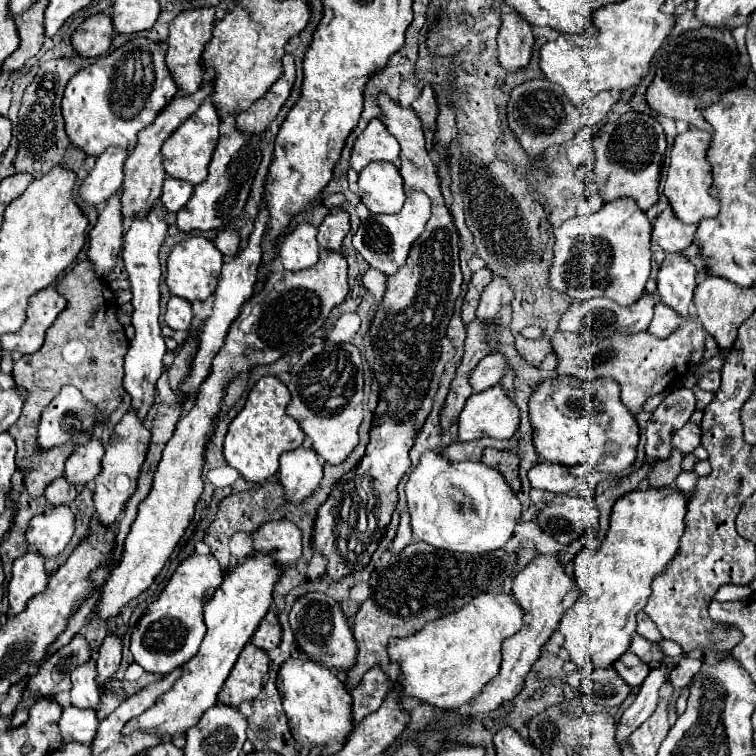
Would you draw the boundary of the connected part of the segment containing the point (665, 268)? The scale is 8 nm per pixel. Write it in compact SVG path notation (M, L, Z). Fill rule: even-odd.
M682 253L666 255L656 277L656 285L660 303L674 309L680 317L690 319L690 303L696 289L696 267Z

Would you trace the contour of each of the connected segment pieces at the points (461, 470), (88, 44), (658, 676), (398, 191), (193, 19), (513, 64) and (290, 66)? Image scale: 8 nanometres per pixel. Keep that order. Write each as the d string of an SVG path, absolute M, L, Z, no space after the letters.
M428 449L420 457L420 463L408 475L408 483L404 491L408 499L410 527L414 537L418 537L420 541L432 547L458 551L458 553L486 553L504 547L506 541L514 535L514 527L522 513L522 505L516 493L512 493L508 483L500 477L500 473L494 467L488 467L482 461L452 463L442 457L442 449Z
M104 13L88 17L72 35L74 51L84 59L104 55L110 49L112 33L114 33L114 27L110 21L112 19Z
M664 667L652 669L650 675L644 679L642 689L634 703L622 713L616 725L616 745L618 749L624 749L628 743L628 735L638 729L656 709L658 703L658 689L664 683Z
M376 161L360 171L360 201L370 213L396 213L404 205L404 183L394 163Z
M190 9L190 11L182 11L170 23L166 65L168 65L170 75L174 77L174 83L178 85L182 95L190 95L190 93L196 93L200 89L200 83L204 77L200 57L202 57L204 45L212 39L212 27L214 27L212 21L214 21L214 9Z
M516 13L502 17L498 33L498 61L508 71L520 71L530 63L534 35L530 23L520 19Z
M286 53L282 57L282 67L284 67L282 77L268 89L268 93L264 97L260 97L250 109L236 115L236 127L240 131L262 133L272 123L272 119L278 115L278 111L282 109L284 101L290 95L292 83L296 79L294 57L290 53Z

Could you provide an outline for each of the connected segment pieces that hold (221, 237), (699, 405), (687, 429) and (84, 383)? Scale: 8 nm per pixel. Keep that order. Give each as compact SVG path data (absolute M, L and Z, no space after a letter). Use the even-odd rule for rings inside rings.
M222 229L222 231L218 231L218 235L214 239L216 249L226 257L234 257L238 253L238 243L240 243L240 235L234 229Z
M694 387L692 391L694 391L694 395L696 395L696 409L698 409L698 411L704 411L706 405L714 399L714 393L708 393L708 391L700 389L700 387Z
M686 423L682 429L678 429L672 437L672 447L678 449L682 455L694 453L694 449L700 445L700 427L696 423Z
M80 261L62 277L56 289L68 299L68 307L64 309L62 315L58 315L56 323L48 329L44 347L32 355L24 355L22 359L18 359L12 371L16 383L26 387L28 391L28 401L24 403L22 415L8 429L8 433L16 439L18 445L16 463L32 469L26 475L24 483L30 497L40 497L54 479L64 475L64 461L72 453L68 445L54 447L50 451L40 451L36 447L36 429L40 413L56 397L60 387L76 385L88 401L100 407L104 415L110 415L124 397L122 363L130 341L124 333L124 327L116 319L116 297L106 287L106 281L94 273L92 263Z

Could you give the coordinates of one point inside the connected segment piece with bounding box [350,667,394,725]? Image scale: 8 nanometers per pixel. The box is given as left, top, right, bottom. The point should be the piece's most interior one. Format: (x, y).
(368, 695)

